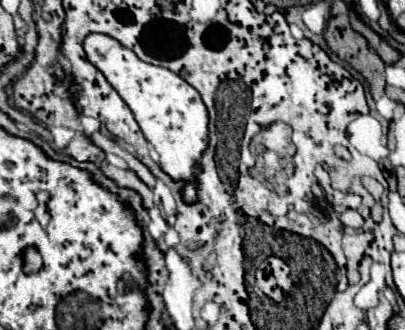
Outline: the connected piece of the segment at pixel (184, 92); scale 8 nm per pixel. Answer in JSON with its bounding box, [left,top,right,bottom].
[84,35,208,201]

